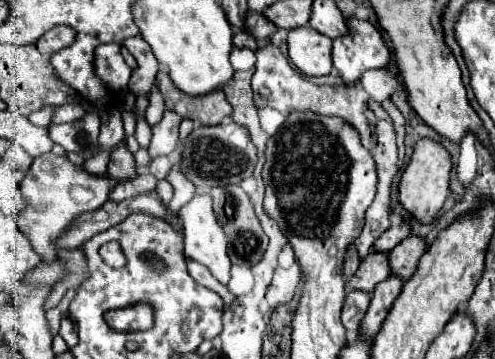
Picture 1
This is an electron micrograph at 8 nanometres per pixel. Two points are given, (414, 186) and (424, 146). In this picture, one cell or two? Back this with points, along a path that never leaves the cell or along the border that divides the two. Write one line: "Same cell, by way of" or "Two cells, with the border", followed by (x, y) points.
Same cell, by way of (425, 166)

